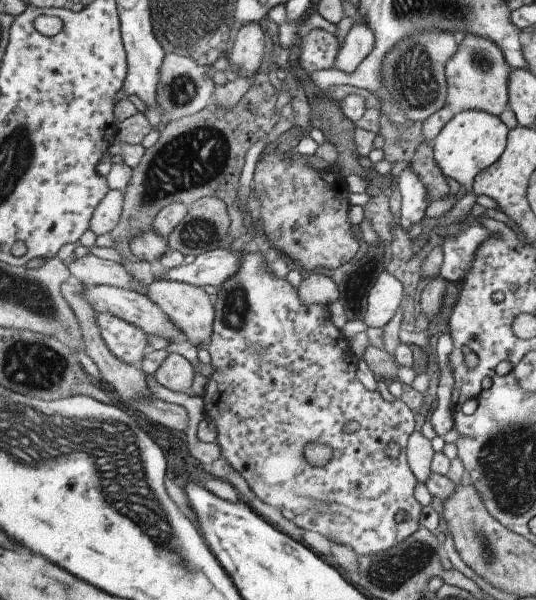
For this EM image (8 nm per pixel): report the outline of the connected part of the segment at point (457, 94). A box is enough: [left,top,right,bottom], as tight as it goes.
[422,35,509,143]

